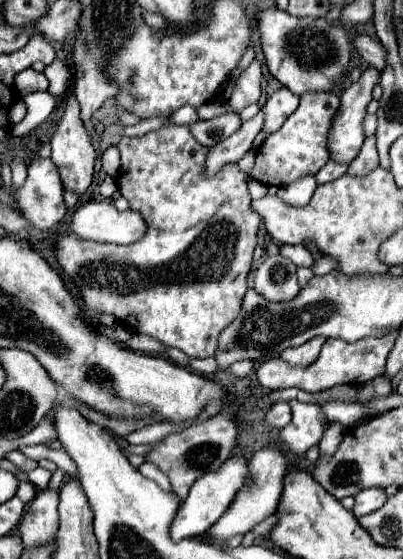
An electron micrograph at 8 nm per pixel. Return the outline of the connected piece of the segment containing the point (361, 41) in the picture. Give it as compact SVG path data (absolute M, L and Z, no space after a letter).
M357 36L353 40L353 44L359 50L361 58L369 66L377 68L379 72L383 72L387 68L387 52L385 52L385 46L377 38L373 38L373 36Z

